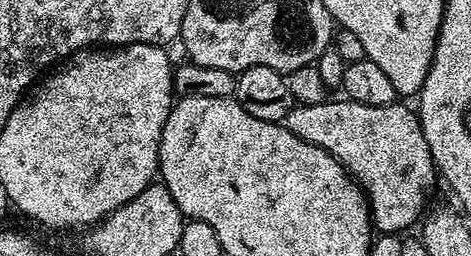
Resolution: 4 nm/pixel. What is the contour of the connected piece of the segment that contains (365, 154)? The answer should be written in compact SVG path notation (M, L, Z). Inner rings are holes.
M327 100L320 104L307 106L295 105L284 120L284 125L293 134L300 136L308 144L316 144L324 148L338 163L349 172L351 178L362 188L366 201L370 204L372 226L378 234L401 235L410 225L417 223L427 209L426 201L430 198L430 189L436 179L436 167L432 160L432 152L428 148L428 140L424 140L422 126L418 115L401 104L392 106L369 106L359 102Z

